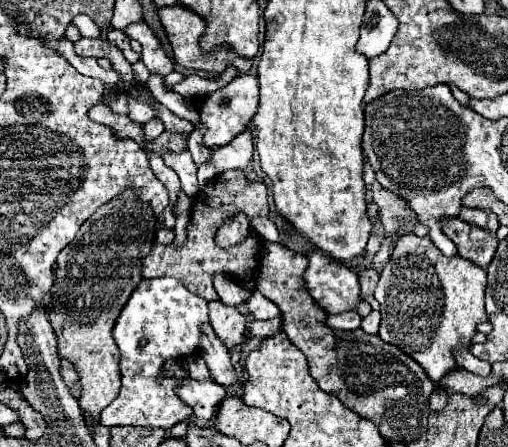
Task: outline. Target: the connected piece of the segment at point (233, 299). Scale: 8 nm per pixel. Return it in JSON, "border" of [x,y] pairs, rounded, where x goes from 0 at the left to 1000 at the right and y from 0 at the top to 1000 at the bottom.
{"border":[[[435,613],[419,617],[419,640],[431,658],[431,671],[447,685],[474,685],[494,658],[494,649],[482,653],[470,635],[463,635],[463,626],[455,626],[451,617],[435,617]]]}

